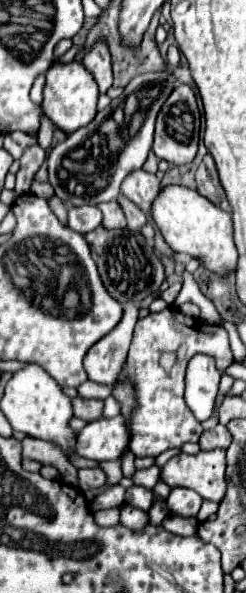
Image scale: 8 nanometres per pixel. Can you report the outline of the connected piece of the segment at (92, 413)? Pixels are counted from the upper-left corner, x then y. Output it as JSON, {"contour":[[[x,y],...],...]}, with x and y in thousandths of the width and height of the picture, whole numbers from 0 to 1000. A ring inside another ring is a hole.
{"contour":[[[309,668],[293,671],[293,688],[301,688],[301,702],[333,705],[350,712],[398,708],[415,702],[415,675],[374,675],[374,671],[333,671]]]}

